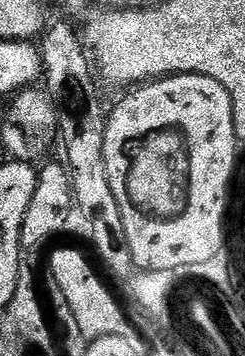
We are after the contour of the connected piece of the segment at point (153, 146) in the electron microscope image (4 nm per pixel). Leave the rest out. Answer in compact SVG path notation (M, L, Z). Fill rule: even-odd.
M150 121L148 133L138 135L124 145L124 159L128 161L128 171L124 175L124 181L130 181L130 185L134 185L130 189L134 189L132 195L140 205L162 215L170 215L180 207L190 205L190 203L182 203L182 183L190 183L190 171L186 171L186 163L180 151L186 149L186 143L190 143L186 125L172 123L172 125L164 125L164 131L160 131L160 127L152 129L152 121ZM136 185L146 185L146 187L142 187L144 191L136 193Z

